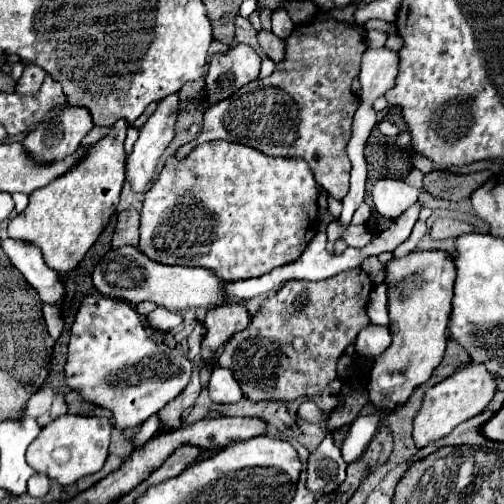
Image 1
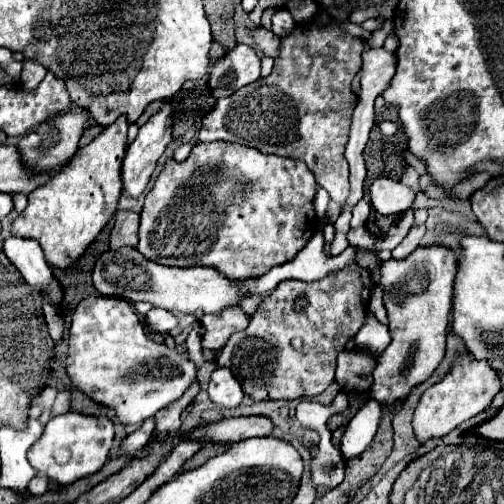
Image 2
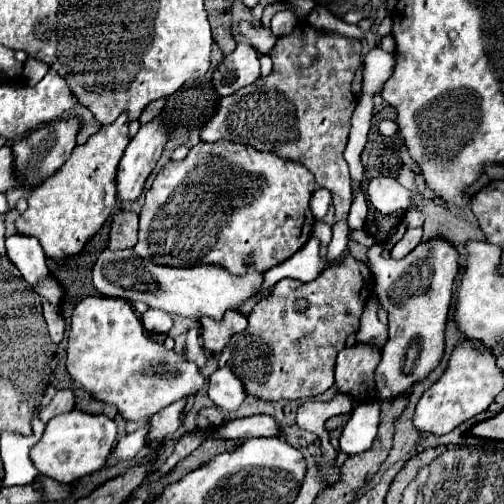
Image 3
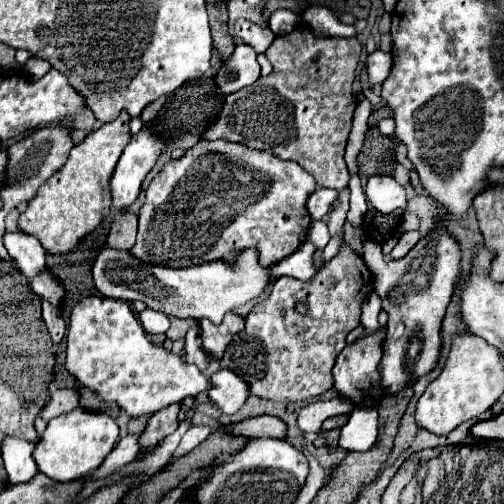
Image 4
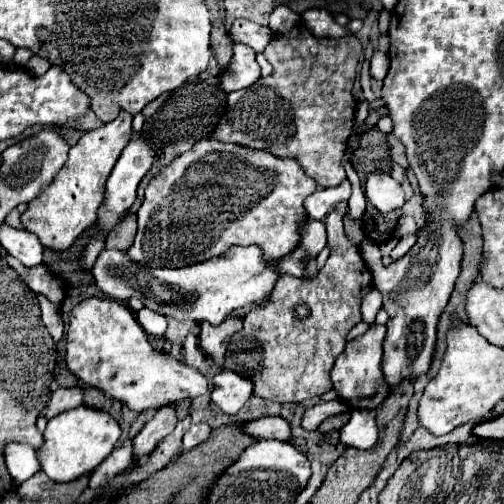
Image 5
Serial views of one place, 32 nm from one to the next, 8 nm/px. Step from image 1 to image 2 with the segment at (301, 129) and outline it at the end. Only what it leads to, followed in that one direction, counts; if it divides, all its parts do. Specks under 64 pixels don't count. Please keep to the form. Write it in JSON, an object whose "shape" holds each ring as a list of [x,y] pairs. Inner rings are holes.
{"shape":[[[304,22],[294,28],[290,36],[282,40],[280,56],[276,58],[274,72],[266,78],[260,78],[228,98],[220,98],[214,108],[204,116],[204,126],[198,134],[197,142],[180,145],[173,154],[176,161],[185,160],[191,149],[200,142],[240,142],[244,146],[252,146],[264,154],[276,154],[284,158],[300,158],[308,164],[312,174],[316,176],[318,186],[322,186],[330,198],[338,204],[344,204],[348,198],[348,162],[344,158],[344,148],[348,142],[348,130],[352,112],[356,108],[356,96],[350,90],[352,78],[358,74],[362,64],[364,42],[348,32],[344,32],[338,24],[330,22],[326,26],[318,26],[316,22]]]}

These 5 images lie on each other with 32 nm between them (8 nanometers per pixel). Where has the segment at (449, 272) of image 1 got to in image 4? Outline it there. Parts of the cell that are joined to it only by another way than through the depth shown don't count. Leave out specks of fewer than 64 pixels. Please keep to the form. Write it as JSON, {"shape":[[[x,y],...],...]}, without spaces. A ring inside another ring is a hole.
{"shape":[[[436,228],[400,260],[386,262],[381,244],[374,241],[364,242],[363,247],[366,248],[364,262],[374,276],[374,292],[380,296],[382,308],[388,312],[378,372],[380,386],[384,394],[390,396],[428,374],[438,364],[442,320],[460,274],[460,246],[446,230]]]}

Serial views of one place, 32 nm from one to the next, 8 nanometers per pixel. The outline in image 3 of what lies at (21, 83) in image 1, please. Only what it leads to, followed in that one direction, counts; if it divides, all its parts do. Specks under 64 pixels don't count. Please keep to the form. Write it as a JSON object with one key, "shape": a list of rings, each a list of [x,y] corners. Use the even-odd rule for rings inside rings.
{"shape":[[[29,57],[23,64],[21,77],[24,77],[24,81],[27,85],[34,86],[36,82],[40,82],[40,80],[46,76],[48,70],[50,70],[50,68],[48,68],[44,62]]]}

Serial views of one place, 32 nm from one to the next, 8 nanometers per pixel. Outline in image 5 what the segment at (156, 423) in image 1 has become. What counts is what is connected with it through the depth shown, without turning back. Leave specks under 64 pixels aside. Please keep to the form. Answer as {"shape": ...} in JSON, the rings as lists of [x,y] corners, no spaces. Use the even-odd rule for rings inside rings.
{"shape":[[[126,438],[122,442],[122,446],[114,448],[112,454],[104,460],[104,464],[100,464],[100,468],[94,470],[94,474],[90,478],[90,486],[96,488],[96,486],[104,484],[108,478],[126,470],[132,464],[132,460],[134,460],[134,442],[132,442],[132,438]]]}

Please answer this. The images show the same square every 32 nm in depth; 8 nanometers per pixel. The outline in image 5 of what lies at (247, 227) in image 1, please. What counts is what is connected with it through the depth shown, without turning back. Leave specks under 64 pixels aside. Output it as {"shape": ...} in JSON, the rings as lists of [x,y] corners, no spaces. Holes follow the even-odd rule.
{"shape":[[[200,140],[192,146],[192,150],[166,164],[160,174],[150,180],[144,202],[138,210],[138,234],[128,256],[144,266],[182,268],[222,256],[230,246],[256,244],[262,248],[266,262],[280,260],[300,242],[298,230],[308,222],[304,200],[314,190],[314,178],[310,178],[292,158],[278,158],[272,152],[252,150],[240,144]]]}

